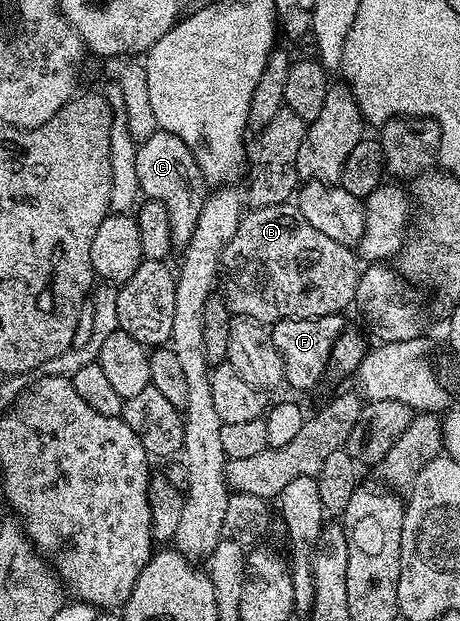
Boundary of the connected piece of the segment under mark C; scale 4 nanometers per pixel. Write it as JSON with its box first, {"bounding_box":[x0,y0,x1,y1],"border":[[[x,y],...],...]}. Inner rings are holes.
{"bounding_box":[135,129,209,247],"border":[[[156,129],[155,133],[136,145],[135,159],[142,197],[165,204],[169,212],[171,241],[176,247],[186,247],[193,236],[193,230],[197,228],[197,218],[201,216],[203,202],[209,193],[201,168],[197,160],[193,160],[193,152],[187,147],[185,140],[181,140],[181,136]]]}

